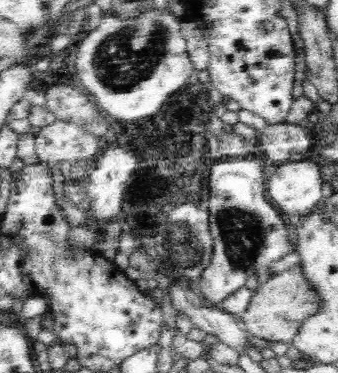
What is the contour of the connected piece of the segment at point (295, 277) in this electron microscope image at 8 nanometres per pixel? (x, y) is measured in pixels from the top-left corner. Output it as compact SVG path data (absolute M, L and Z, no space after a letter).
M296 264L290 270L276 273L272 279L262 283L253 292L250 305L239 320L249 337L293 344L294 337L298 335L305 321L321 312L322 300L317 289L306 280L302 265Z

